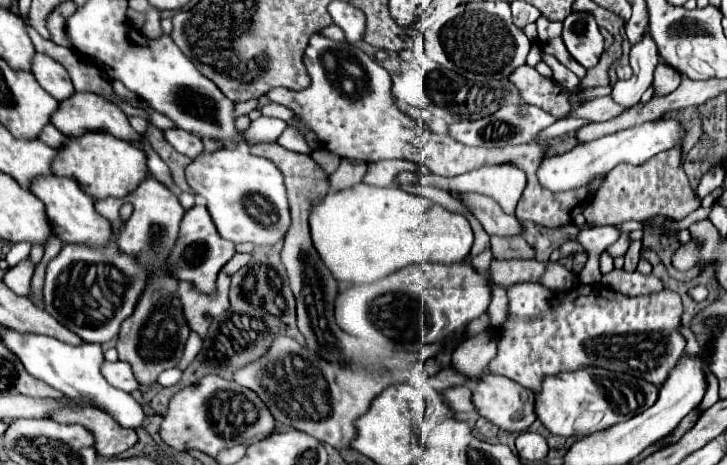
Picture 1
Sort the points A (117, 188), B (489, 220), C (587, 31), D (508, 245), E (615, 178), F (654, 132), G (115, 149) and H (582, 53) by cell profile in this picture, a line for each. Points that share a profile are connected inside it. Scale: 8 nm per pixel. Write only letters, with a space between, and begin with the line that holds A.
A G
B
C H
D
E
F

